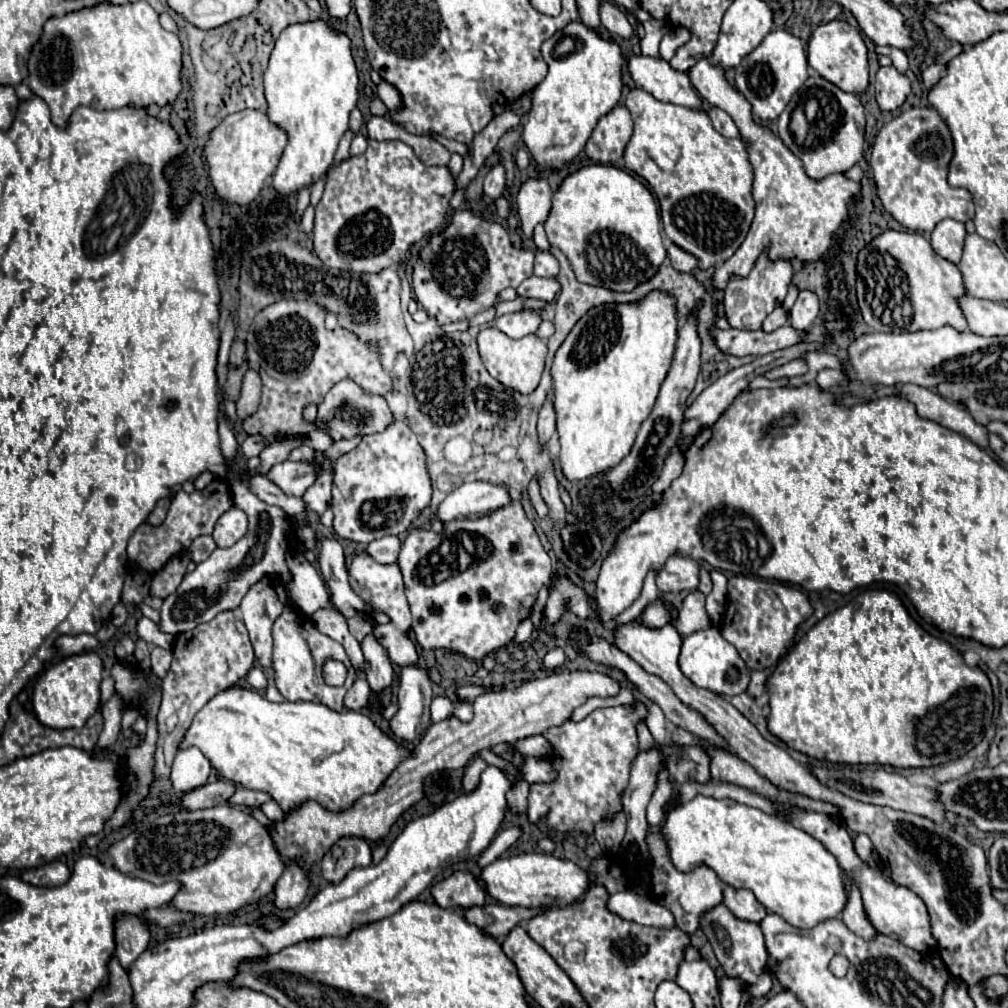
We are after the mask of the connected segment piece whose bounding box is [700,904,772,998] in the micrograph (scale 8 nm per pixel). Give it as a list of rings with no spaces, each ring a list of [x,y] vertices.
[[[724,904],[714,906],[712,910],[704,912],[700,916],[700,928],[706,934],[708,942],[714,948],[714,954],[720,962],[720,966],[724,968],[724,972],[728,976],[738,976],[742,978],[750,988],[750,994],[754,998],[760,998],[764,994],[770,992],[772,988],[772,976],[766,970],[768,968],[768,952],[764,950],[764,938],[762,938],[762,930],[756,922],[746,922],[736,918]]]

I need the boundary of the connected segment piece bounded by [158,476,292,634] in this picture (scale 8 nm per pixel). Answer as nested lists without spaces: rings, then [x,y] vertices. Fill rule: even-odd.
[[[240,476],[232,478],[234,504],[242,508],[248,516],[248,532],[230,548],[216,548],[208,560],[200,562],[194,572],[186,574],[178,590],[170,594],[160,608],[158,628],[168,634],[180,634],[184,630],[194,630],[196,624],[210,622],[218,612],[234,610],[240,606],[240,598],[248,592],[248,586],[256,584],[266,574],[276,574],[284,582],[292,582],[292,574],[286,566],[288,530],[284,528],[286,514],[278,506],[268,506],[256,498]]]

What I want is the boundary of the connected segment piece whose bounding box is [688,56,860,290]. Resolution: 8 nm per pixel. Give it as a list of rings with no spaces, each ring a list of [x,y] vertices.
[[[702,56],[688,70],[692,86],[700,92],[700,96],[712,106],[722,108],[732,116],[736,126],[740,128],[740,138],[746,144],[746,152],[754,170],[754,220],[750,232],[736,254],[726,260],[712,276],[714,288],[722,288],[728,284],[730,274],[748,276],[760,252],[770,246],[770,258],[800,258],[802,262],[820,260],[824,252],[830,248],[832,234],[838,226],[842,226],[848,218],[848,202],[854,194],[860,192],[860,184],[848,180],[844,174],[830,174],[822,180],[814,180],[804,172],[804,164],[796,158],[788,146],[768,128],[754,120],[750,102],[726,80],[726,72],[722,66],[714,66],[710,56]]]

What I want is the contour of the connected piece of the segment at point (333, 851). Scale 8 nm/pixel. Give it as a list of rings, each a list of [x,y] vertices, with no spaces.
[[[346,836],[340,838],[322,858],[322,876],[338,884],[352,868],[362,868],[372,864],[372,852],[364,838]]]

